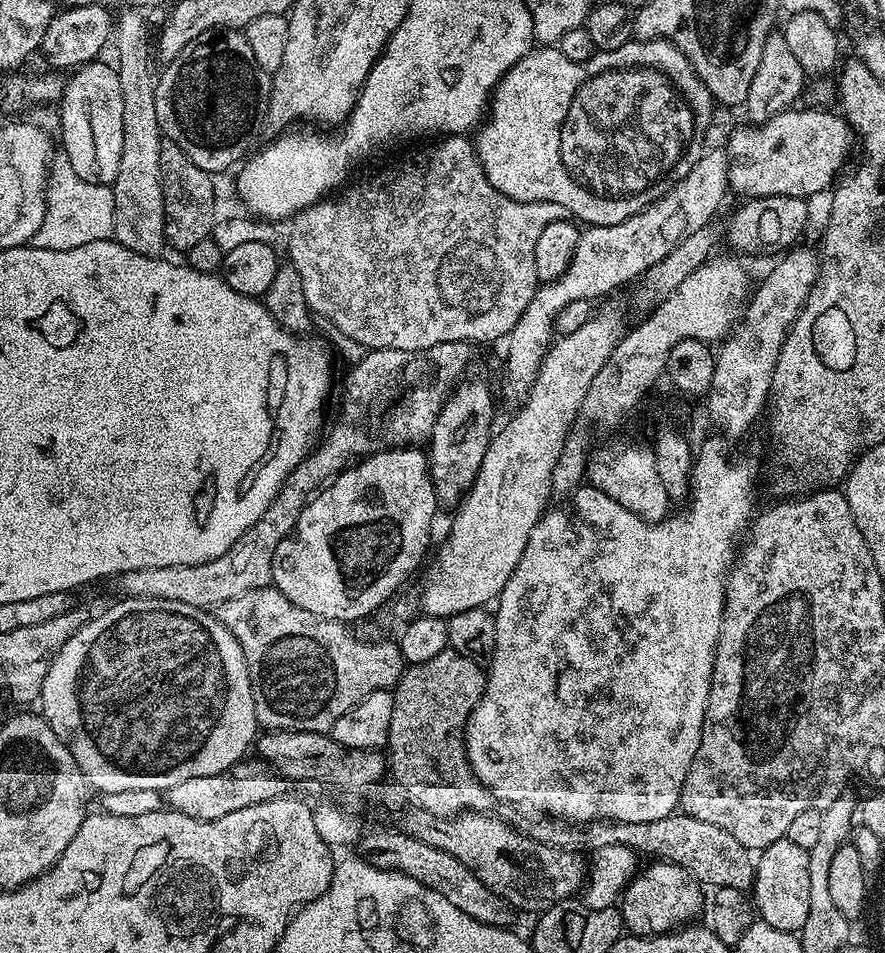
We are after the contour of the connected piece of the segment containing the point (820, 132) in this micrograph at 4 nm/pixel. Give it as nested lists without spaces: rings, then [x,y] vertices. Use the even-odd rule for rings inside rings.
[[[793,106],[763,124],[736,128],[728,136],[728,187],[740,198],[802,196],[827,193],[845,171],[853,137],[848,121],[823,107]],[[852,139],[852,140],[851,140]],[[848,160],[848,161],[847,161]],[[844,163],[846,163],[844,165]]]

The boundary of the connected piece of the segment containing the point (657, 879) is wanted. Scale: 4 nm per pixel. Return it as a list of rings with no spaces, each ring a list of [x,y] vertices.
[[[649,864],[652,865],[645,872],[643,869],[624,887],[624,895],[618,901],[625,929],[634,936],[662,936],[699,921],[696,919],[701,919],[706,908],[706,892],[698,881],[677,864]]]

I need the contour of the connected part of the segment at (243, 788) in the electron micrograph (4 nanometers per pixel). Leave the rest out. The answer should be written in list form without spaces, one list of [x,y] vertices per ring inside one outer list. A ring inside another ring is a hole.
[[[245,758],[232,764],[218,774],[206,774],[206,778],[189,778],[187,782],[178,782],[164,793],[165,803],[173,812],[181,812],[190,818],[213,820],[226,818],[234,810],[246,810],[258,802],[270,802],[280,796],[289,795],[290,784],[272,765],[259,758]]]

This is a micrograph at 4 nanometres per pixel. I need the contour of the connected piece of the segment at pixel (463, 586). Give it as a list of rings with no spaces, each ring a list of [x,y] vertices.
[[[604,308],[592,314],[584,326],[574,330],[574,334],[557,335],[544,354],[538,374],[530,386],[528,395],[523,397],[516,417],[497,431],[488,444],[486,454],[482,458],[482,466],[476,475],[476,481],[468,489],[458,511],[452,516],[450,534],[439,545],[440,553],[432,565],[429,563],[428,577],[424,580],[424,589],[420,592],[419,611],[425,616],[449,617],[462,614],[462,610],[474,610],[491,605],[499,597],[500,592],[510,582],[514,570],[518,566],[518,558],[522,558],[522,550],[526,550],[526,542],[540,521],[550,501],[553,499],[552,475],[554,466],[562,454],[562,446],[568,433],[577,423],[582,406],[582,398],[586,398],[586,390],[590,390],[590,382],[602,370],[602,362],[610,358],[614,346],[624,337],[626,323],[624,316],[616,308]]]

